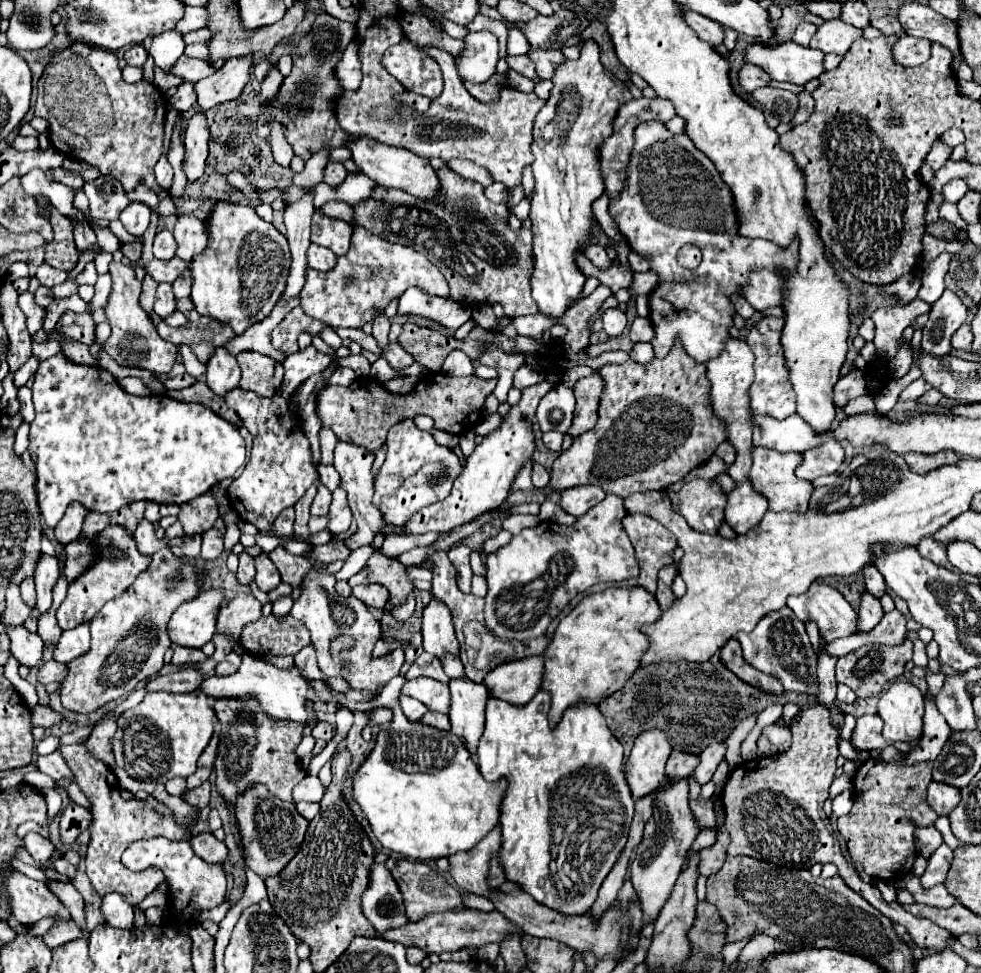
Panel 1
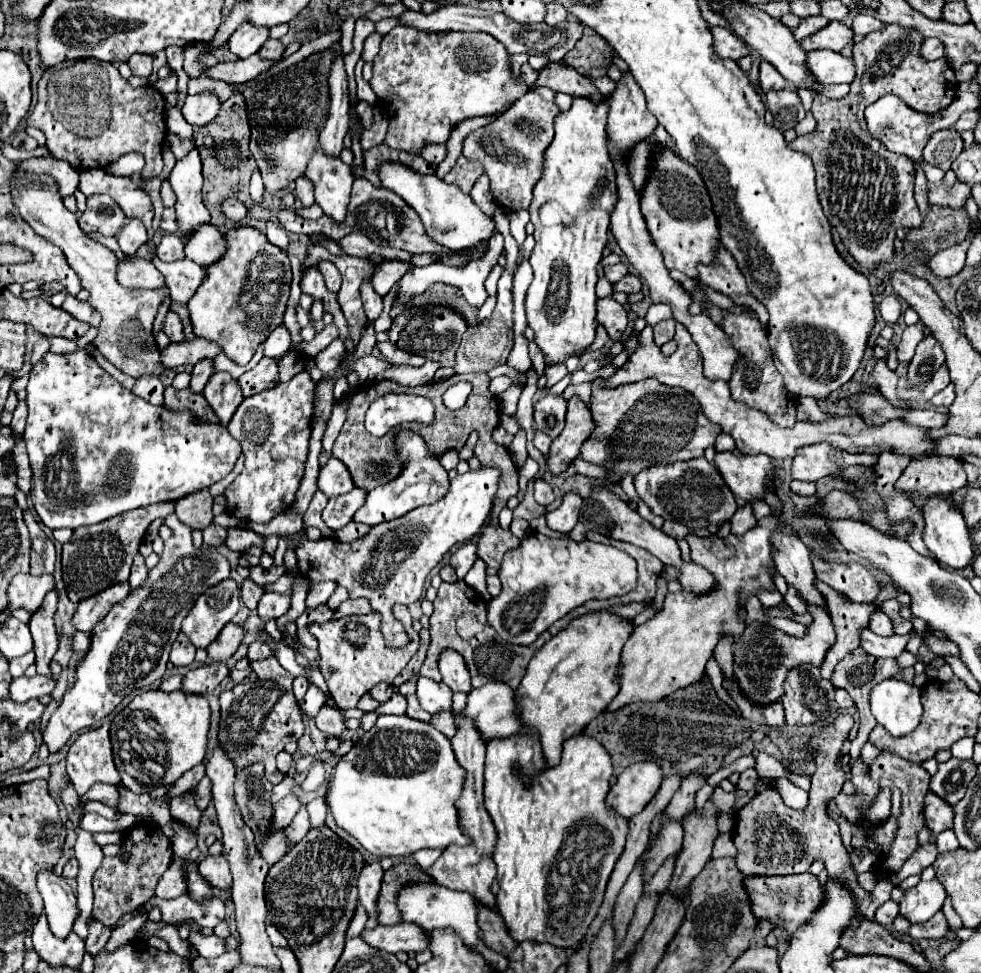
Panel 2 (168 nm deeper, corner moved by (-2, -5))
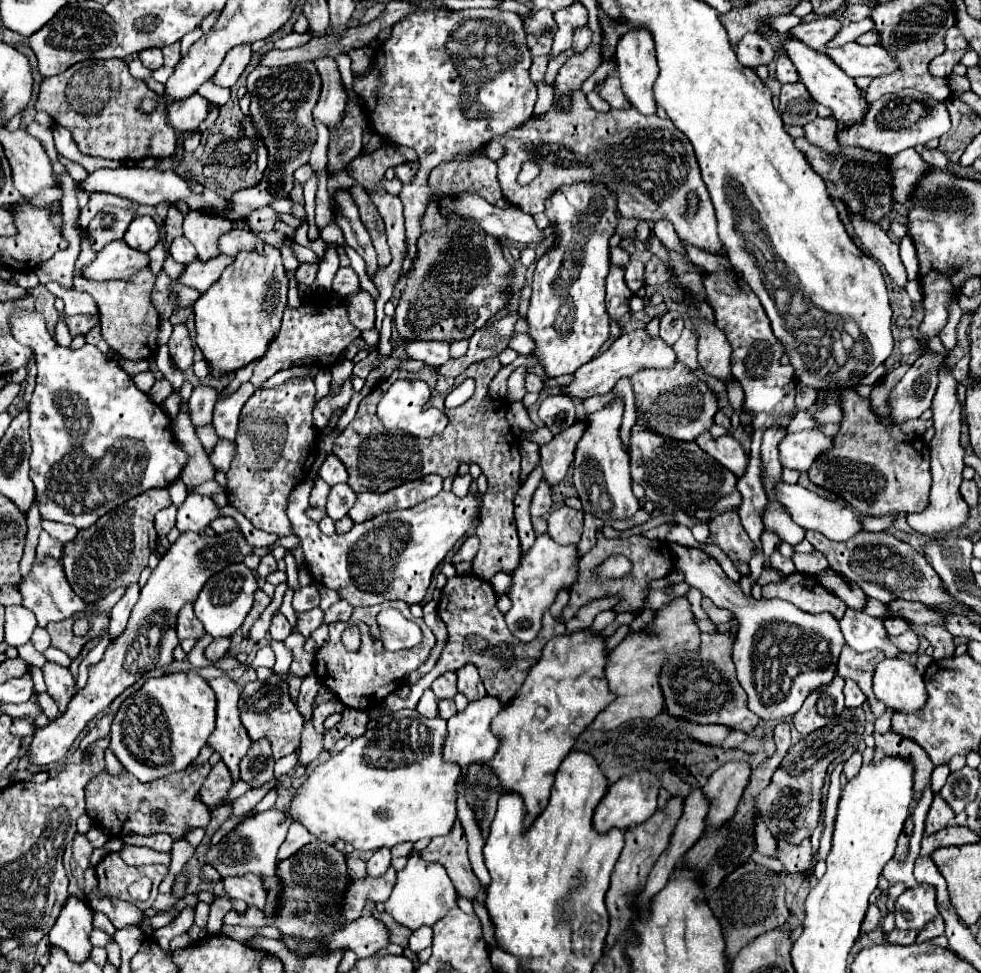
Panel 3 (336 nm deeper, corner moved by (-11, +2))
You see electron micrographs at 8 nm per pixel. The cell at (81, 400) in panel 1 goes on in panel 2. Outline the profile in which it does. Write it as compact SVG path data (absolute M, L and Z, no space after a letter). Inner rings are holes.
M83 348L61 356L49 352L41 358L27 384L27 406L29 416L23 436L33 470L31 502L41 522L51 530L99 524L155 502L177 502L225 478L241 456L239 440L229 436L227 428L199 420L189 408L171 410L133 396ZM69 458L75 470L73 486Z

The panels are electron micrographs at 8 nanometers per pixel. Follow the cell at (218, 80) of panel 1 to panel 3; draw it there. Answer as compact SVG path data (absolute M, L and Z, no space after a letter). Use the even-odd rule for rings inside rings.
M194 93L192 97L188 97L184 101L172 103L168 107L166 121L174 131L180 131L180 133L194 131L208 117L206 107L208 107L208 101L202 95Z

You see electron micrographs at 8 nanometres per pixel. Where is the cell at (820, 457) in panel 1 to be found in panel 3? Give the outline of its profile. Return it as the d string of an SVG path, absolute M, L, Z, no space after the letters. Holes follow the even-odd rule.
M804 429L798 433L786 433L780 441L780 463L796 471L806 471L816 457L832 447L832 437L826 437L818 429Z

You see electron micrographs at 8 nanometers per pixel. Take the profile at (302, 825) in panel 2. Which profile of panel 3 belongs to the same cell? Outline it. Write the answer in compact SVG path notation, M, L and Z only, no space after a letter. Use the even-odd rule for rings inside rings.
M294 823L290 825L288 829L288 835L286 835L286 841L280 845L280 851L278 851L278 861L284 861L288 857L292 857L298 849L302 849L306 843L312 841L312 835L300 825L300 823Z

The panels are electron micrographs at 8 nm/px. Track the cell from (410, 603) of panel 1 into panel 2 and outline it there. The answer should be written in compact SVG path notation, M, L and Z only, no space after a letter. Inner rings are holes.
M479 466L451 480L451 488L443 500L431 506L419 506L397 520L371 526L371 532L357 542L343 544L337 538L323 538L317 542L305 540L295 550L299 572L313 582L333 580L343 584L351 598L369 598L373 610L381 616L391 614L395 604L409 606L421 598L425 578L431 568L439 564L443 554L455 544L469 542L485 526L499 480L499 468Z

